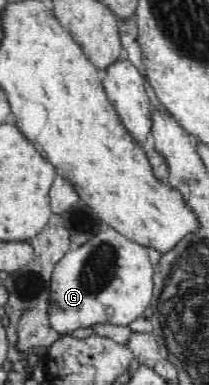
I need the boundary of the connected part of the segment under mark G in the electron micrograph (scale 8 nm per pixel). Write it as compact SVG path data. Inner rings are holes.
M104 226L76 250L68 250L51 272L46 309L50 325L60 334L96 324L130 325L153 300L153 267L144 246Z

